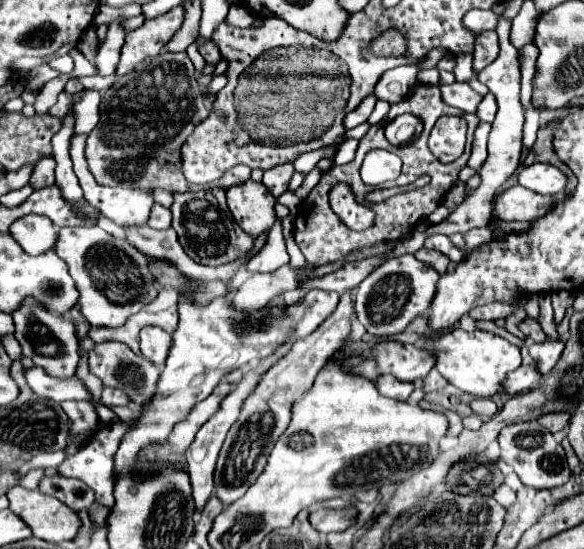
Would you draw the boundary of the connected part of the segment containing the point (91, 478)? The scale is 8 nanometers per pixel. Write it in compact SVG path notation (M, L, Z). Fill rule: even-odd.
M118 421L112 427L100 427L88 441L86 445L82 445L74 455L70 455L70 459L66 459L60 467L58 467L58 475L62 477L74 477L84 481L96 495L96 501L100 505L112 507L114 505L114 483L116 483L116 469L114 469L114 455L122 443L122 437L126 435L126 431L130 431L136 423L134 421Z

